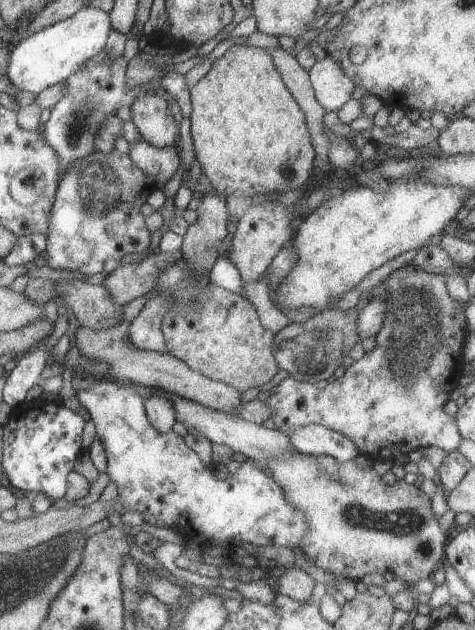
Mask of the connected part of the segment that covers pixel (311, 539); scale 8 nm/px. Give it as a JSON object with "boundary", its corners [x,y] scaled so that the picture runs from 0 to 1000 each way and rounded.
{"boundary":[[[621,714],[621,721],[615,722],[604,732],[589,729],[568,729],[562,730],[560,740],[568,746],[568,754],[573,759],[592,770],[596,779],[602,781],[604,792],[611,794],[611,798],[632,808],[644,819],[651,829],[651,844],[642,849],[642,854],[634,859],[634,863],[627,867],[636,871],[642,883],[653,886],[653,892],[665,898],[674,898],[684,908],[695,908],[699,914],[720,914],[720,917],[733,917],[733,921],[743,921],[754,924],[762,919],[768,911],[808,911],[813,906],[825,908],[829,911],[829,919],[844,921],[855,925],[861,932],[872,929],[886,921],[897,921],[909,917],[909,905],[918,902],[918,895],[926,892],[926,886],[935,883],[935,860],[939,860],[939,849],[931,841],[926,841],[926,832],[918,825],[918,817],[912,814],[912,800],[907,798],[907,790],[891,783],[874,770],[855,767],[851,762],[838,765],[829,770],[808,771],[783,746],[758,746],[745,732],[733,732],[731,735],[716,737],[703,727],[695,724],[657,724],[657,722],[638,722],[627,719]]]}

